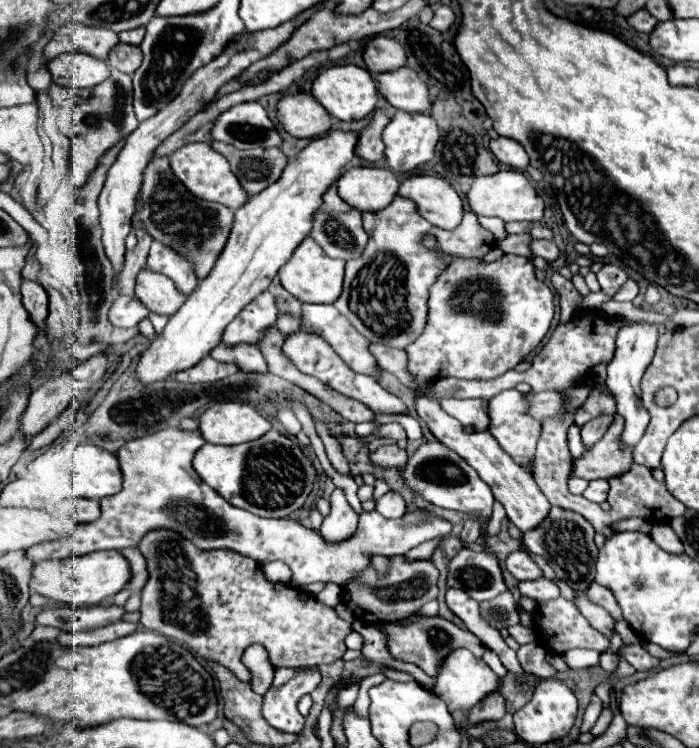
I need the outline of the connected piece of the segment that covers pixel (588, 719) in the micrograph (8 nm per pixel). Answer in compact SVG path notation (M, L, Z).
M592 694L592 700L590 700L590 704L588 704L586 712L584 712L584 722L582 722L580 730L582 732L590 732L592 726L594 726L594 722L598 720L600 712L602 712L602 700L596 694Z

